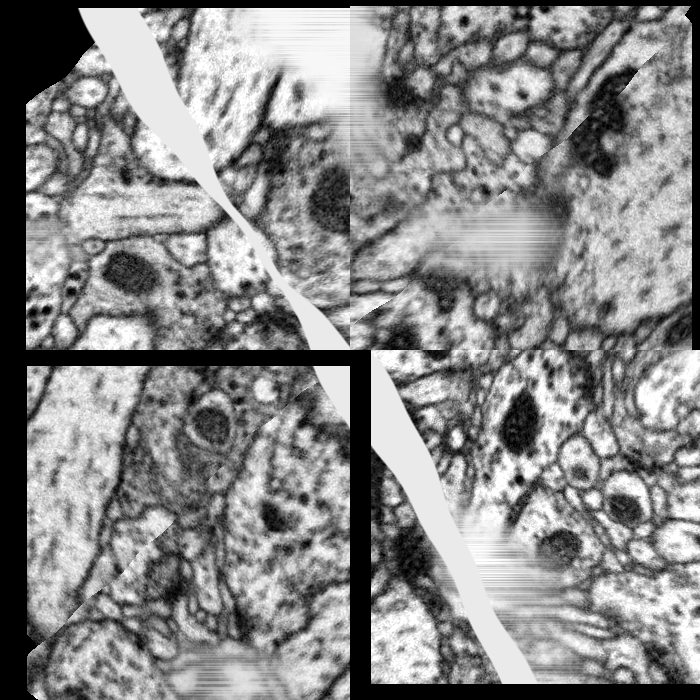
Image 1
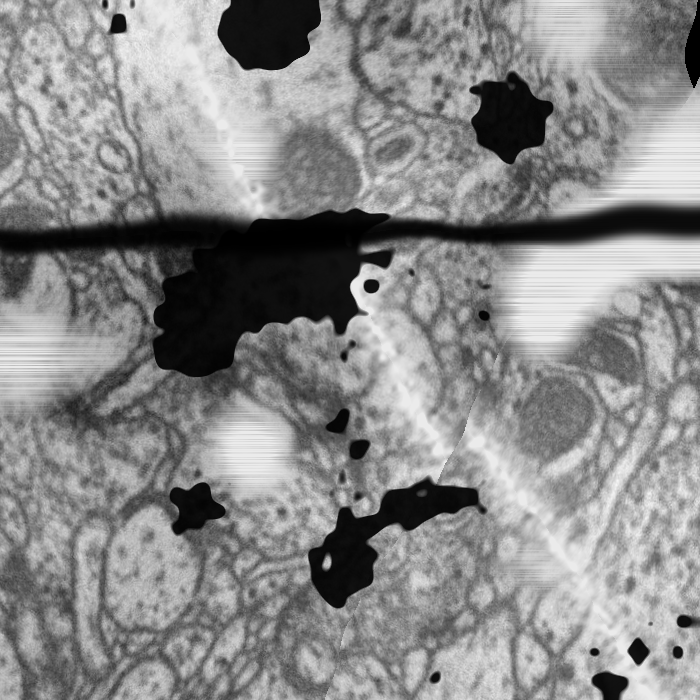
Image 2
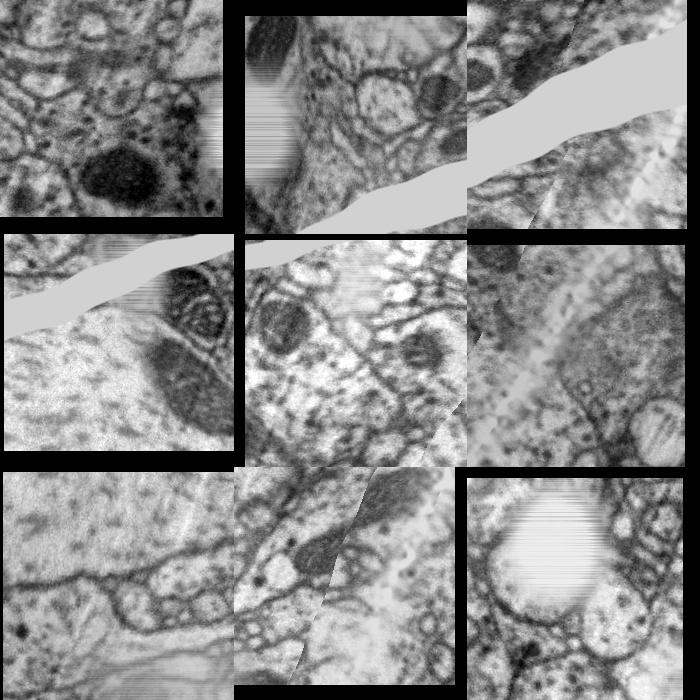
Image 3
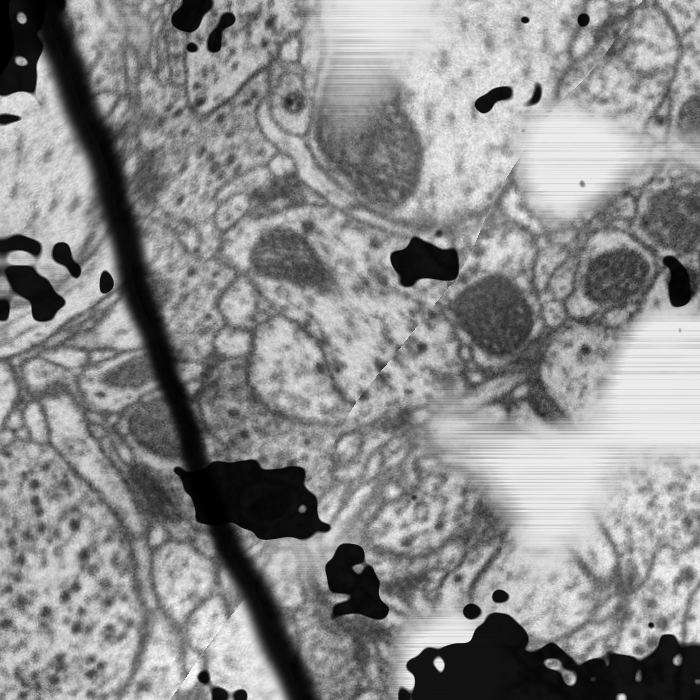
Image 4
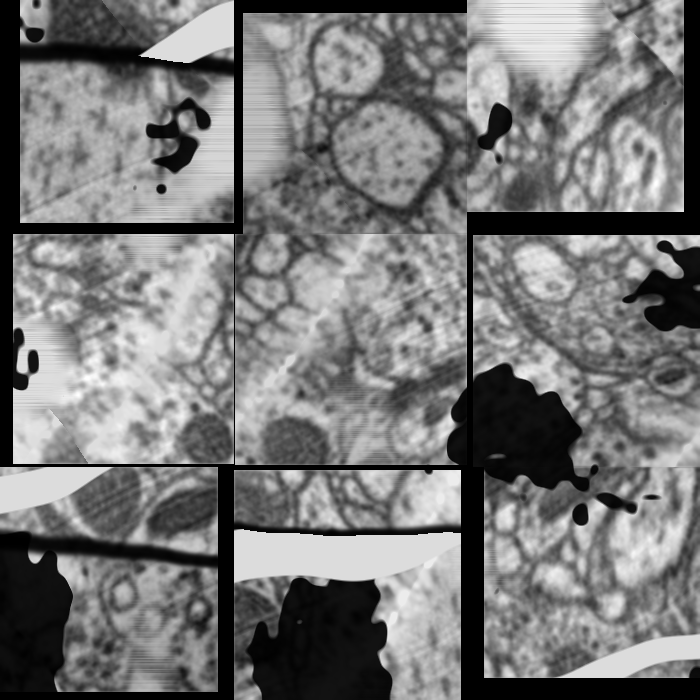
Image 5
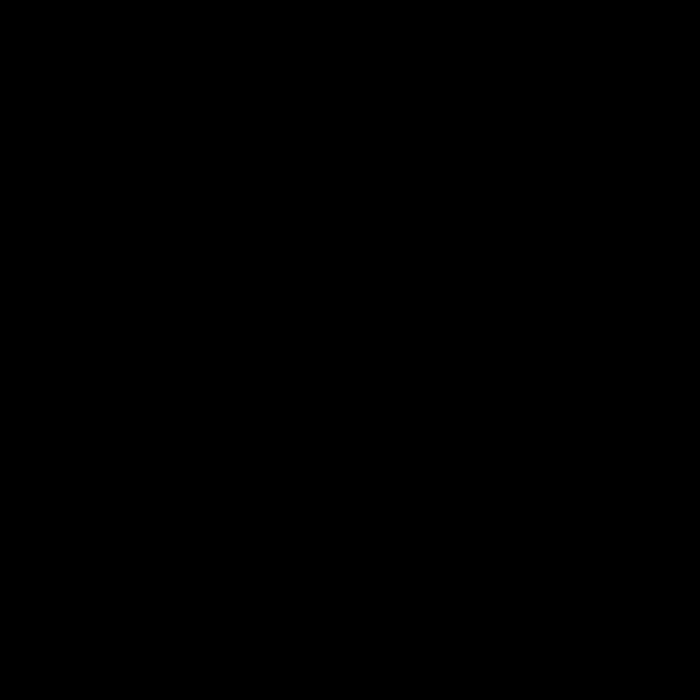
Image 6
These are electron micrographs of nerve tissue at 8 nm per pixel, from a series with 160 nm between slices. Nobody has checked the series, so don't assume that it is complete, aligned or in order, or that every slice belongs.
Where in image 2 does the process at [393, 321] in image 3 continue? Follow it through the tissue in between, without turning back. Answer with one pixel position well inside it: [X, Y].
[424, 299]

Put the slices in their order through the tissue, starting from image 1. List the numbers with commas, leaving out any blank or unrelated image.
1, 4, 2, 5, 3

